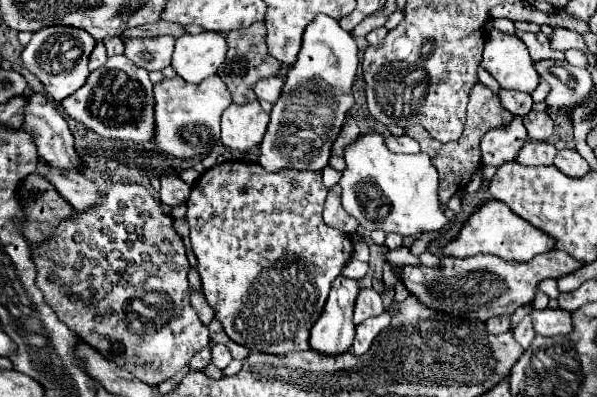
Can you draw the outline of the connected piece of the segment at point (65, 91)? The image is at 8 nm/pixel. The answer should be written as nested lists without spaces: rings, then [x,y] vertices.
[[[51,25],[49,29],[41,29],[33,33],[33,39],[23,49],[21,59],[25,67],[43,81],[51,97],[55,101],[63,101],[65,97],[81,89],[81,85],[85,85],[89,77],[87,61],[89,61],[89,53],[93,51],[95,43],[97,41],[93,41],[93,37],[85,33],[83,29],[69,29],[69,25]]]

